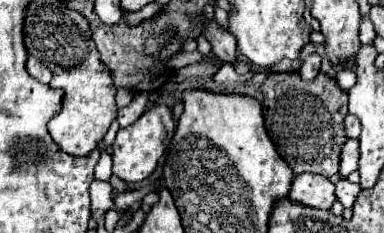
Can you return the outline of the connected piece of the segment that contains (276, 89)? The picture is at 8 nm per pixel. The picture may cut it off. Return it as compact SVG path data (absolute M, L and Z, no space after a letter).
M271 72L265 82L261 84L263 92L263 118L265 118L265 128L275 144L277 152L281 158L293 168L295 174L301 172L311 172L311 174L321 174L325 178L331 178L339 170L339 150L343 148L343 118L347 116L347 92L343 92L333 78L327 74L319 74L315 80L305 82L299 78L297 72L287 72L287 74L275 74Z

